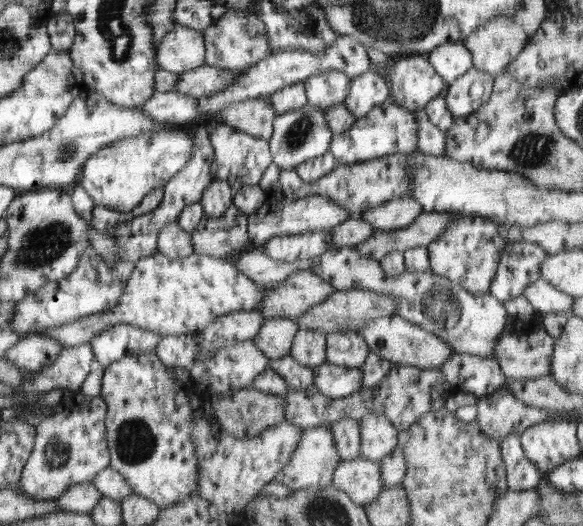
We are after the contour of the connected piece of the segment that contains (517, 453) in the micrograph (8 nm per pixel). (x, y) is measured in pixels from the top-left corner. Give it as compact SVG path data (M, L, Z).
M520 434L507 436L500 444L504 464L504 485L511 491L523 491L535 488L541 472L525 457L520 442Z

